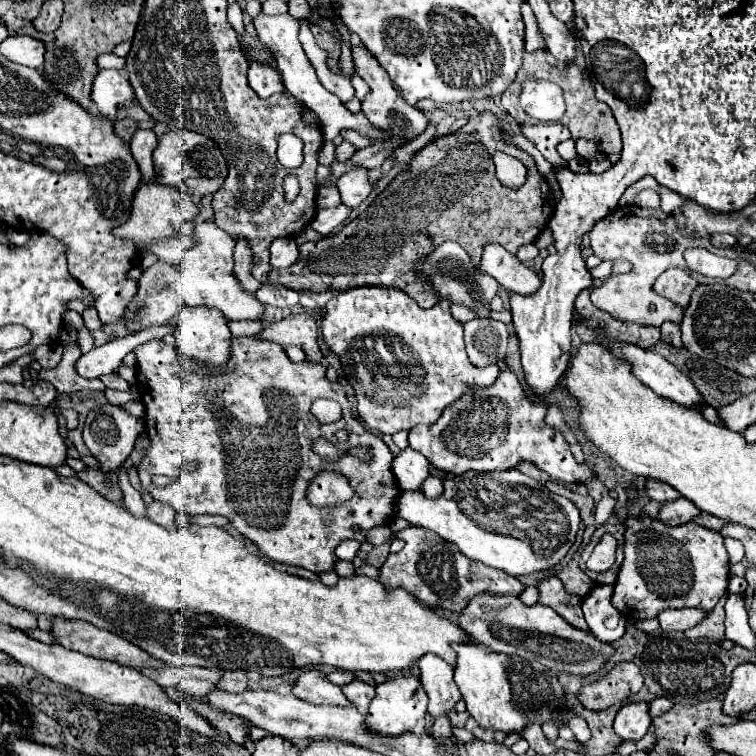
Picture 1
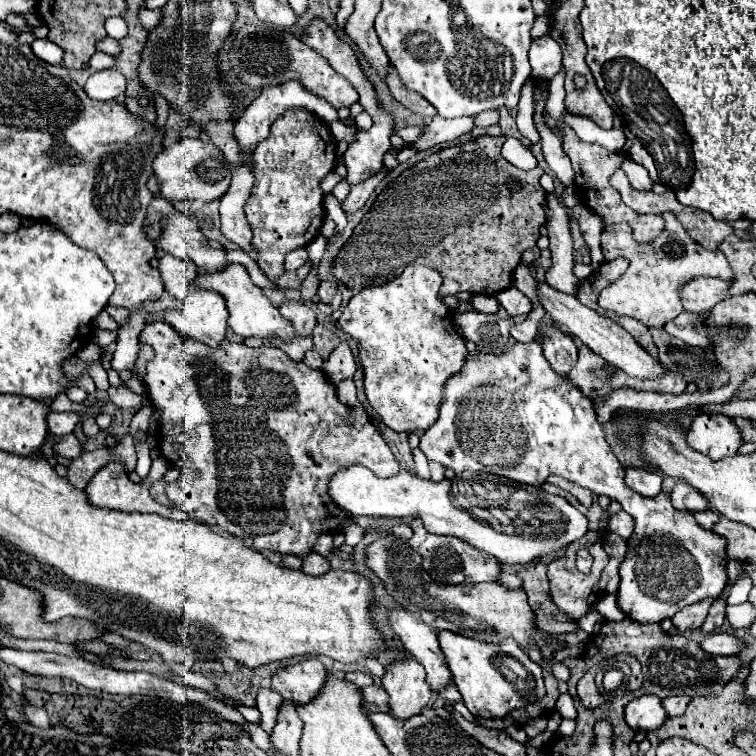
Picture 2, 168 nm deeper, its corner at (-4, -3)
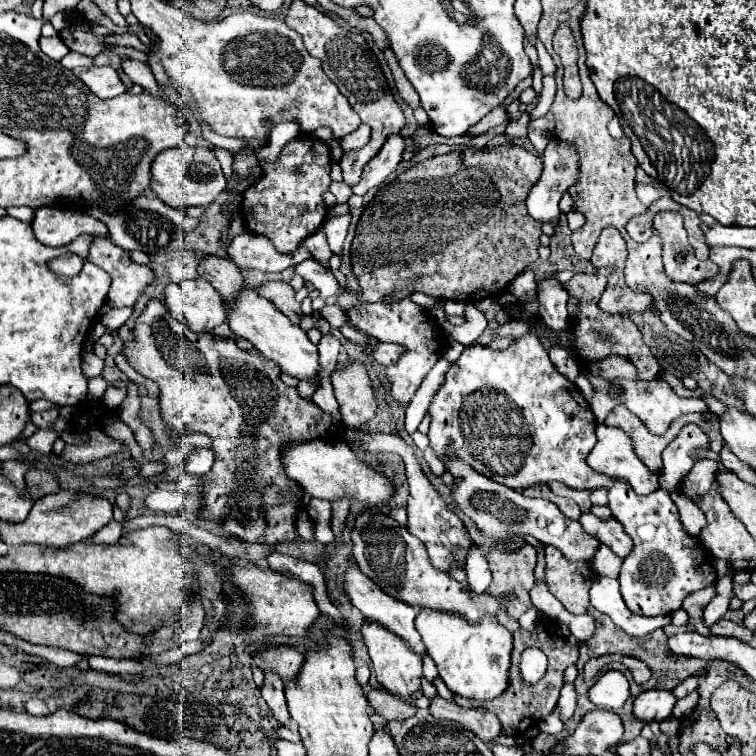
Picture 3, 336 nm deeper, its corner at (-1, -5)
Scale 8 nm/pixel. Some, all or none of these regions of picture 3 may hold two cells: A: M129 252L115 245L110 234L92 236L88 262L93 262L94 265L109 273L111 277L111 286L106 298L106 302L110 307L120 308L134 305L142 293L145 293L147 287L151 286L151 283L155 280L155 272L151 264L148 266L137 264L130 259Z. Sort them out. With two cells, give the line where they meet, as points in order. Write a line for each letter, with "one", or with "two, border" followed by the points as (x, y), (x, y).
A: one

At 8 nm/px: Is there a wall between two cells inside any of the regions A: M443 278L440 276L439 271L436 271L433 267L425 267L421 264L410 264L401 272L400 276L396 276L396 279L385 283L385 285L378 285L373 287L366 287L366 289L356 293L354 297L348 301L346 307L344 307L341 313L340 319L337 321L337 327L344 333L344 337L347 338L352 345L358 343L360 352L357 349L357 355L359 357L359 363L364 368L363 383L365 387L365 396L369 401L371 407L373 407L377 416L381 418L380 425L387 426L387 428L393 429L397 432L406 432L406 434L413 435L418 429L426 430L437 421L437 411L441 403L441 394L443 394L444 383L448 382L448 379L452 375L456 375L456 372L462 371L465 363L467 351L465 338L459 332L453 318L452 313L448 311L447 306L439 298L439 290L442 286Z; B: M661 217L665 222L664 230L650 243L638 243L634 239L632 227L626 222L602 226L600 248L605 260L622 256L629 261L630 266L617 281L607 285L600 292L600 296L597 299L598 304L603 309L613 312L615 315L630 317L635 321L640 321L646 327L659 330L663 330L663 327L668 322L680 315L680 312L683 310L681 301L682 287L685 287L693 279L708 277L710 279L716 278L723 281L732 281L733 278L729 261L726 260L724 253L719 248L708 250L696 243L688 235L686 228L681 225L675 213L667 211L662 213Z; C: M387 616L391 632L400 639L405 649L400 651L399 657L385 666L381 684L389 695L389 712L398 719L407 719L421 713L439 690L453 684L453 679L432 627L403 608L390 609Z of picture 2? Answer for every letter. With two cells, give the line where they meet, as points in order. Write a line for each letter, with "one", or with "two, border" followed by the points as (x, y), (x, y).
A: one
B: one
C: two, border (405, 647), (422, 665), (425, 671), (425, 679), (435, 693)

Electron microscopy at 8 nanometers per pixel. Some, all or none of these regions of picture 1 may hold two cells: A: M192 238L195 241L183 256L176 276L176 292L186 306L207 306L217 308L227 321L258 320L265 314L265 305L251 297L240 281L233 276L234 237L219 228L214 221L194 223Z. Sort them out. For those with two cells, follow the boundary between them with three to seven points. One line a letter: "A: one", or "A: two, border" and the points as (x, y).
A: one

